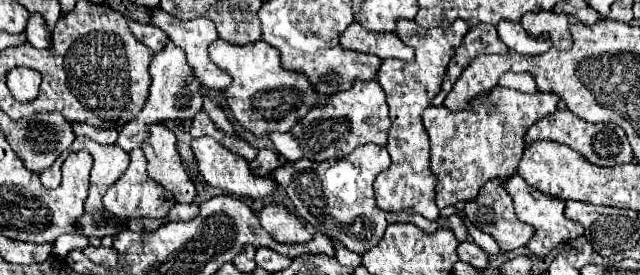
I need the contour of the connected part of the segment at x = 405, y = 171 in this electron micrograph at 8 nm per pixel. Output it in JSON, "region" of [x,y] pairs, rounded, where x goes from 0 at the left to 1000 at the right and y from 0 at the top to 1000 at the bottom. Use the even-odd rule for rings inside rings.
{"region":[[[623,73],[617,124],[648,175],[648,211],[642,225],[630,218],[598,218],[589,298],[605,342],[605,385],[611,422],[611,473],[605,545],[611,560],[611,604],[592,633],[586,655],[586,727],[595,764],[648,764],[667,800],[683,800],[686,764],[680,749],[680,662],[683,640],[673,625],[670,582],[670,502],[658,436],[658,407],[673,385],[677,356],[689,327],[689,298],[698,262],[698,233],[720,160],[723,131],[733,116],[733,73],[714,73],[705,102],[661,102],[648,73]]]}

